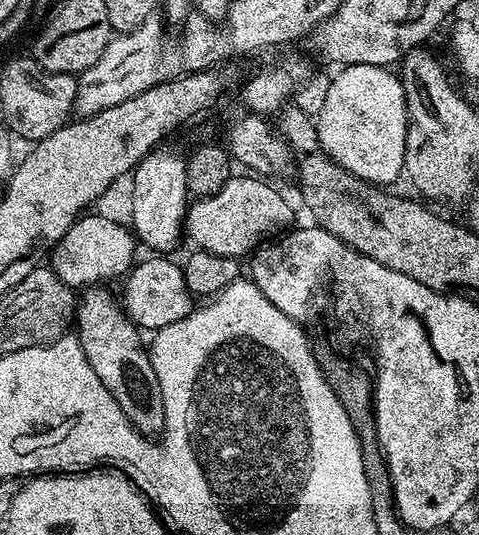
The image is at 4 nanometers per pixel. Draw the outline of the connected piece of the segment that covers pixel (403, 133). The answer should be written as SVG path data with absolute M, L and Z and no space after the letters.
M347 64L339 71L338 75L331 78L326 101L315 118L321 147L358 179L373 186L388 187L398 177L400 179L405 170L403 161L409 119L401 78L391 68L374 65Z

